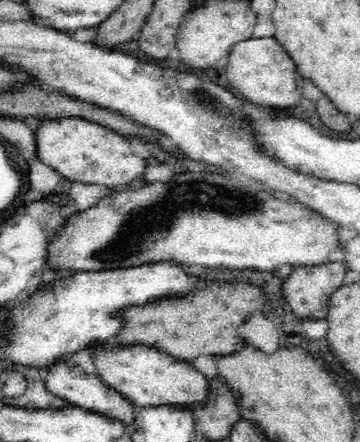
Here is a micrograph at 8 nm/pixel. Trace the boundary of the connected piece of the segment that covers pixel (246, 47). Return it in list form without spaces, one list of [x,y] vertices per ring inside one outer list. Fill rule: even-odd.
[[[253,38],[251,40],[242,40],[233,45],[228,54],[228,63],[226,65],[226,75],[228,82],[241,92],[247,100],[251,98],[257,108],[288,108],[299,104],[299,96],[303,79],[291,62],[291,57],[287,56],[288,51],[283,46],[277,44],[276,38]]]

